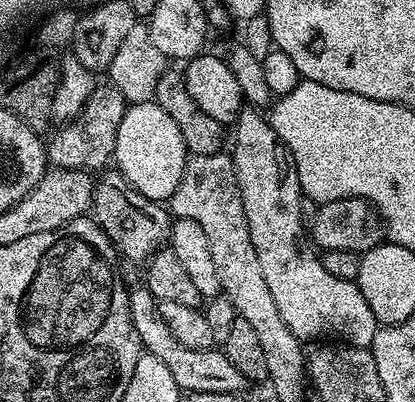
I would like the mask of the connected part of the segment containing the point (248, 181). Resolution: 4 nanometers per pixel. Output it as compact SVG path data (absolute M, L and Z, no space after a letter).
M256 109L241 111L234 124L236 144L230 147L230 154L232 163L236 166L236 180L250 229L250 241L254 241L254 253L258 253L262 273L266 276L266 285L274 296L274 305L278 305L282 321L290 325L290 333L297 335L301 341L324 341L327 340L324 339L327 335L337 335L341 344L371 348L378 330L374 313L370 313L370 305L366 305L366 297L362 297L360 287L355 281L330 277L329 271L323 267L317 248L310 242L301 220L299 203L302 192L292 155L287 145L274 133L271 122L265 116L263 119L260 114Z

